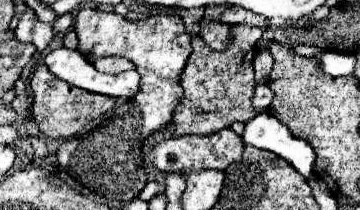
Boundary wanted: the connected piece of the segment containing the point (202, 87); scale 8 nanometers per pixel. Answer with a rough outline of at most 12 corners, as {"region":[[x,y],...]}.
{"region":[[257,27],[226,50],[200,36],[182,72],[174,136],[212,134],[256,116]]}

